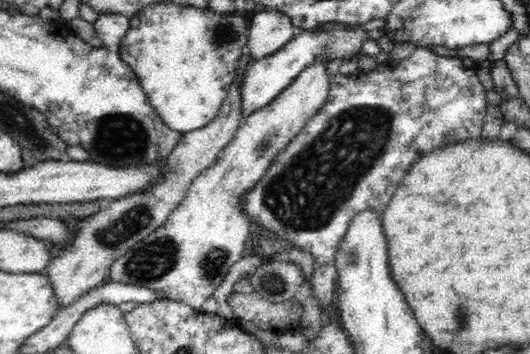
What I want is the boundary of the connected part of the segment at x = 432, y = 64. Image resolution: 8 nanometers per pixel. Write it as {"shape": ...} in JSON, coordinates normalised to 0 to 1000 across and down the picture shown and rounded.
{"shape":[[[791,133],[772,161],[734,167],[704,198],[625,212],[621,263],[606,308],[579,339],[575,359],[509,466],[500,500],[492,500],[466,545],[462,593],[472,624],[496,636],[521,669],[547,681],[560,703],[581,709],[594,729],[583,797],[592,839],[608,864],[611,912],[621,910],[621,867],[634,850],[628,833],[638,791],[636,709],[666,613],[691,588],[719,602],[783,446],[840,401],[908,384],[919,311],[917,254],[898,192],[877,189],[870,169],[862,158],[825,155],[809,136]]]}

